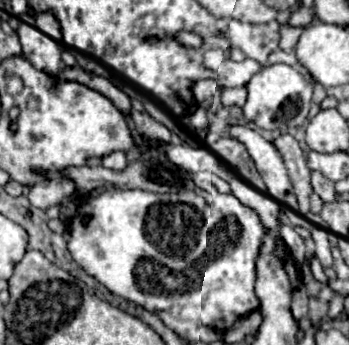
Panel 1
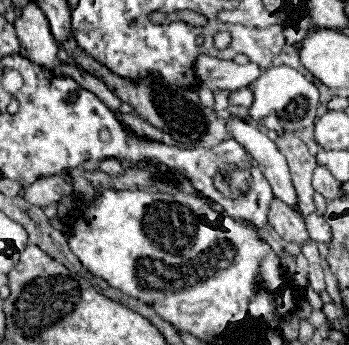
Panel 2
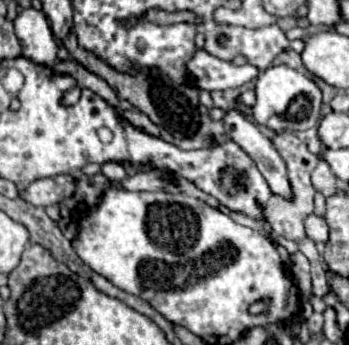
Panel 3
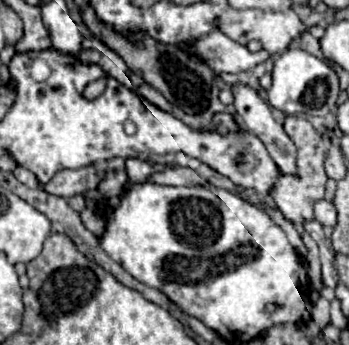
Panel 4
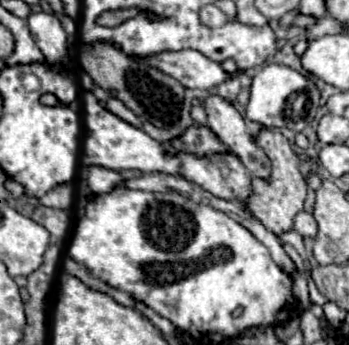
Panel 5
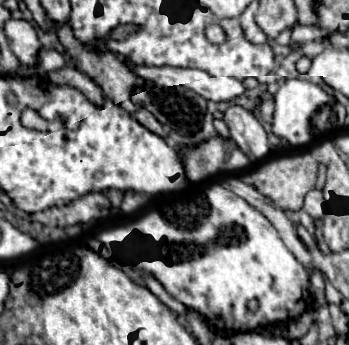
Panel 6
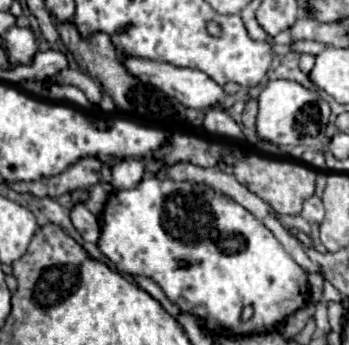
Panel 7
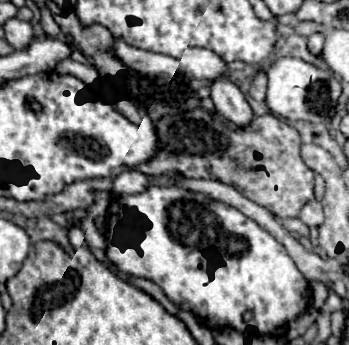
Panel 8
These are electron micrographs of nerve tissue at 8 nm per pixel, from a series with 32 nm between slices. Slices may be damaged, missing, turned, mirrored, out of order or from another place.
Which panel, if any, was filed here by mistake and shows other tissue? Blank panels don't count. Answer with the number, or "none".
none

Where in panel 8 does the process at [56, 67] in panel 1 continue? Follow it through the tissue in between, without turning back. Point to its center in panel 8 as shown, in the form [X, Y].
[18, 34]

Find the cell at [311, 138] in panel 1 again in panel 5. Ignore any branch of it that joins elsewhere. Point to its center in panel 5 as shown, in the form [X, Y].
[332, 129]

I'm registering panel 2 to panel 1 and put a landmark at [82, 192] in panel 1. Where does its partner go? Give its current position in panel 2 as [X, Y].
[78, 191]

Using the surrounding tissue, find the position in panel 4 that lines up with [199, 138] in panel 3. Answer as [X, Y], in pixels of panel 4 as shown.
[212, 120]

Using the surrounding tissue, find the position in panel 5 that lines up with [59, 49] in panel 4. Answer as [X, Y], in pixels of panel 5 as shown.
[49, 61]

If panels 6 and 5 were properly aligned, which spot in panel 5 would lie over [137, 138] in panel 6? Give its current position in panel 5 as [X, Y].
[107, 123]

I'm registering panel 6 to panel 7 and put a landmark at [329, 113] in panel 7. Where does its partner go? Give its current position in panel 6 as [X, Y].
[347, 116]

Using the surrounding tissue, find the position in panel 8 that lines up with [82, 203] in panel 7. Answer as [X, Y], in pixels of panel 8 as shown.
[75, 221]

